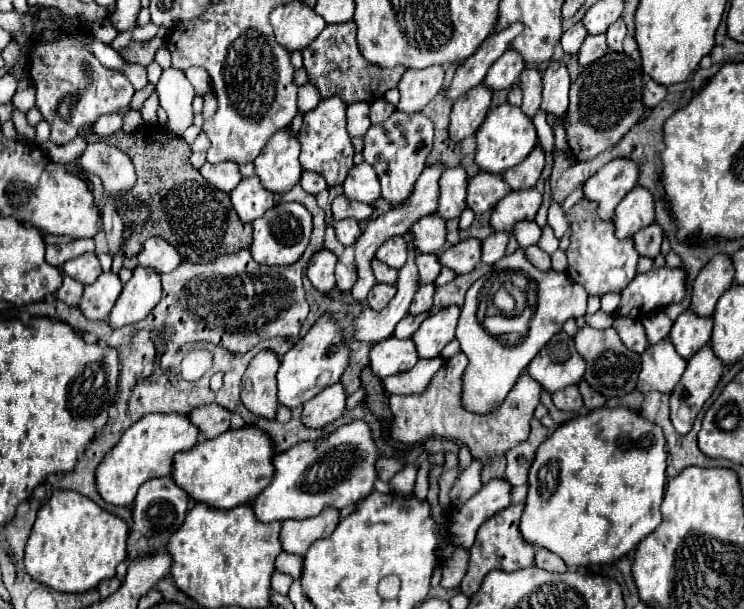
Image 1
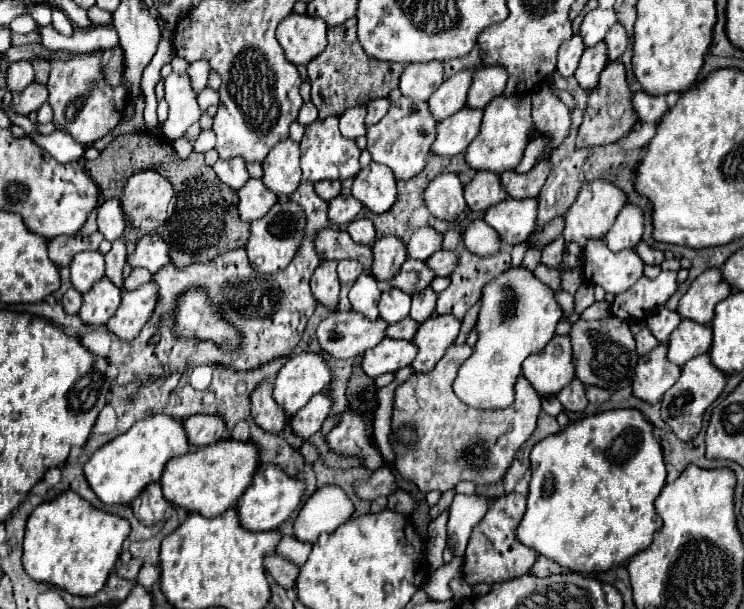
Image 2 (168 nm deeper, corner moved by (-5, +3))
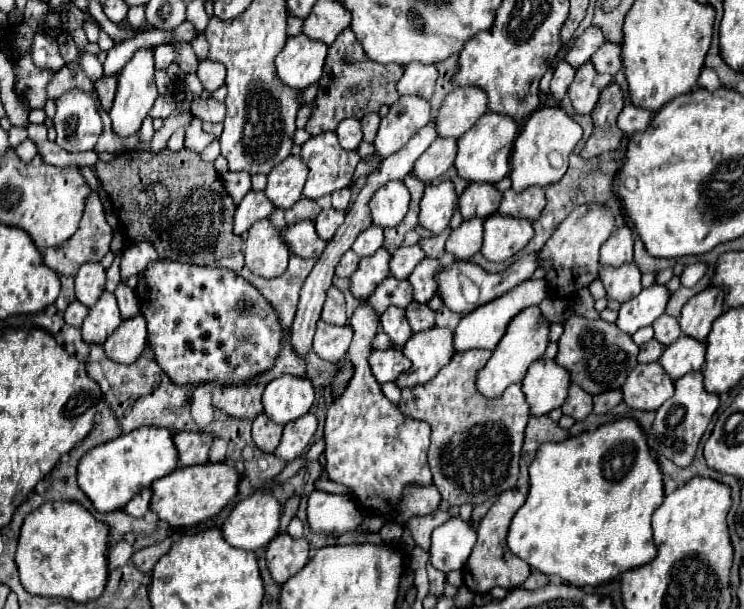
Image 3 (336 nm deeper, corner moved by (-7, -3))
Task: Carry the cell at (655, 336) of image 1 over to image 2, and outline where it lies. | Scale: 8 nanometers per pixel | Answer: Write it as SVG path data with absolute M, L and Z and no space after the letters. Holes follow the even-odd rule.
M666 306L658 308L654 314L650 314L646 318L646 326L650 328L650 332L658 338L658 342L668 342L670 334L674 332L674 328L680 324L680 314L668 310Z

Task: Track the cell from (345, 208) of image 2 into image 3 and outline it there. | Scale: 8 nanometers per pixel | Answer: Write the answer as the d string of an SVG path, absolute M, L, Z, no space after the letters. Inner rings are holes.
M322 210L316 218L316 232L322 240L330 240L334 236L334 232L344 224L344 218L346 218L346 212L340 212L340 210Z

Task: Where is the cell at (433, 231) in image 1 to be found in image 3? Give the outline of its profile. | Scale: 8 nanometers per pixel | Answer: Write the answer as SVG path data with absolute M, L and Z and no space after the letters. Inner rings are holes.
M418 244L414 246L400 246L390 256L390 274L398 280L404 280L410 276L410 272L416 268L416 264L424 258L424 252Z

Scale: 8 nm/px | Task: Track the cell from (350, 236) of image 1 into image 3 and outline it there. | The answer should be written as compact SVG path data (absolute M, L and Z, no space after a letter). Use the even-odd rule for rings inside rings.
M370 226L366 228L364 232L360 232L360 236L356 238L352 250L358 254L358 256L372 256L384 242L384 236L382 236L382 228L378 226Z

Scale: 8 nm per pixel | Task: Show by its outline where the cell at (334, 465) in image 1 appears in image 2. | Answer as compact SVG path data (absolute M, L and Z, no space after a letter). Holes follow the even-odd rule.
M268 464L268 466L264 466L264 470L262 468L258 470L252 486L240 498L238 514L240 514L244 528L248 528L248 530L274 530L282 522L286 522L304 504L304 496L306 496L304 480L300 480L296 474L294 476L286 474L280 466Z

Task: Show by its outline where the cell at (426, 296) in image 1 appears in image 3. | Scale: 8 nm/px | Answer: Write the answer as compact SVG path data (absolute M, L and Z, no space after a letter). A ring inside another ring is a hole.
M410 302L406 308L406 318L410 322L412 332L424 332L434 326L434 310L430 310L428 304Z

